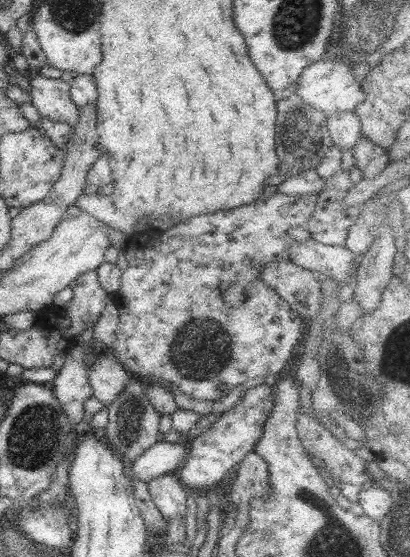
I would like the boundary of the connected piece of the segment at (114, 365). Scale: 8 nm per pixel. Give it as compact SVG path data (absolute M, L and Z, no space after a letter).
M100 356L95 363L87 366L87 379L92 397L97 398L107 408L132 379L132 374L115 357Z

